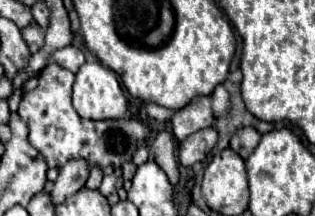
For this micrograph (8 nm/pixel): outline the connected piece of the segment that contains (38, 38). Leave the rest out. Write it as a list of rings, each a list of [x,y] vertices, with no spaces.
[[[36,23],[28,25],[28,27],[20,29],[20,33],[22,33],[22,37],[28,43],[28,47],[30,47],[32,53],[36,53],[44,45],[44,29],[40,25],[36,25]]]

